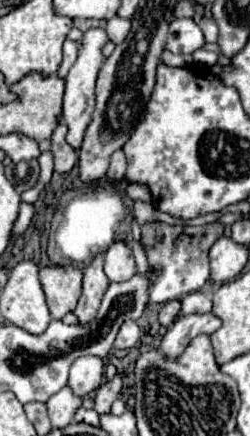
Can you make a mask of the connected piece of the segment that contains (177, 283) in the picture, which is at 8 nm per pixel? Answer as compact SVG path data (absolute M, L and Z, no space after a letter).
M149 221L141 225L141 245L147 255L151 267L151 287L149 301L151 303L167 303L173 299L181 299L191 291L201 291L211 279L209 269L209 249L211 245L223 237L223 223L209 225L167 225L161 221Z

